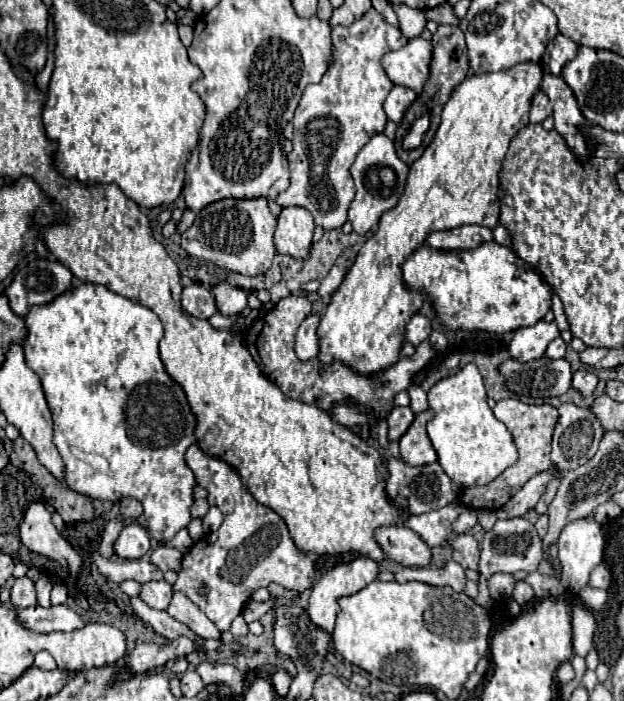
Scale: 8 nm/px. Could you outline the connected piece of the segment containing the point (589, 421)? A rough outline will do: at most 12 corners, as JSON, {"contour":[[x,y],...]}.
{"contour":[[561,404],[551,462],[575,470],[595,456],[603,428],[587,408]]}

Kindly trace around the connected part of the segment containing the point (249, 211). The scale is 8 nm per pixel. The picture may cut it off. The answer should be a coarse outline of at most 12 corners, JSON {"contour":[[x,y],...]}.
{"contour":[[265,198],[205,206],[181,248],[243,276],[275,256]]}

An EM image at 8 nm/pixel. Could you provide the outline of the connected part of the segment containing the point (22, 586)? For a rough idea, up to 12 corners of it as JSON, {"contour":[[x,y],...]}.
{"contour":[[15,580],[11,604],[29,608],[37,604],[33,580]]}

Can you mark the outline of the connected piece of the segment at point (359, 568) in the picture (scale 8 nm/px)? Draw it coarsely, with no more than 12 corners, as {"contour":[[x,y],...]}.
{"contour":[[339,564],[313,586],[309,620],[331,634],[341,596],[363,590],[379,564]]}

